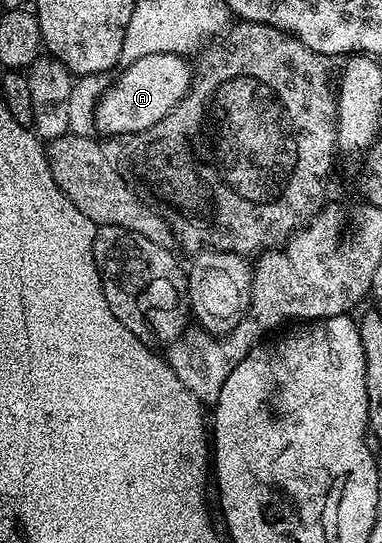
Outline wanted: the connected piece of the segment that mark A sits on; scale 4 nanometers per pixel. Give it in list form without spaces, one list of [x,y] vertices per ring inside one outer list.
[[[163,51],[138,57],[138,61],[127,64],[116,84],[95,101],[95,130],[104,135],[131,137],[162,121],[162,117],[169,115],[192,88],[194,67],[184,59],[187,58],[183,54]]]

